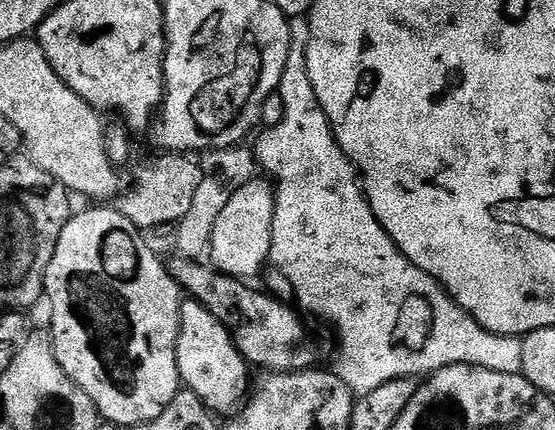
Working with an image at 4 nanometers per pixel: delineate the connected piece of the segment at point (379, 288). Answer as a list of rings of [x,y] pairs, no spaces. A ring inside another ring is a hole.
[[[292,18],[289,24],[291,31],[291,47],[288,51],[287,66],[284,67],[283,79],[280,80],[278,93],[283,100],[284,119],[280,123],[268,126],[263,132],[256,145],[255,155],[260,165],[269,173],[275,175],[274,201],[275,211],[273,212],[272,225],[272,249],[269,252],[270,264],[275,265],[278,271],[287,279],[295,296],[301,300],[305,309],[326,317],[331,324],[337,328],[337,337],[341,340],[341,358],[337,361],[335,372],[338,377],[347,383],[354,394],[360,395],[375,391],[375,387],[383,387],[383,383],[391,383],[395,379],[411,377],[414,379],[424,378],[426,375],[436,373],[437,370],[448,365],[474,365],[483,367],[487,371],[499,371],[500,373],[520,373],[523,367],[523,347],[521,337],[505,337],[502,333],[489,333],[482,325],[470,317],[469,314],[461,312],[453,298],[443,292],[436,284],[431,283],[430,278],[424,276],[417,266],[411,264],[406,257],[401,256],[393,240],[389,238],[384,228],[378,223],[377,217],[371,211],[369,203],[364,197],[364,192],[357,180],[357,172],[353,163],[341,149],[337,138],[333,136],[329,127],[329,120],[319,103],[318,96],[311,84],[309,72],[306,65],[306,47],[309,45],[308,22],[304,18]]]

